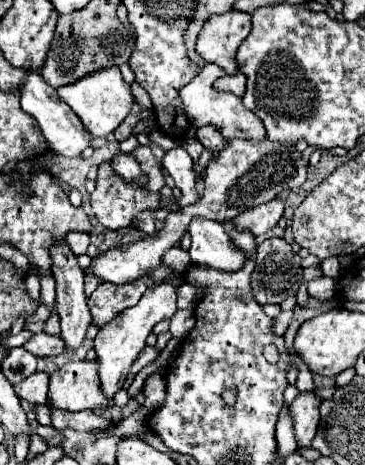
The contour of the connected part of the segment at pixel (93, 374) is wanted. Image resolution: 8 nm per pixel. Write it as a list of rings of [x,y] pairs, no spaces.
[[[69,362],[49,376],[47,404],[59,410],[95,410],[105,402],[97,390],[97,362]]]

